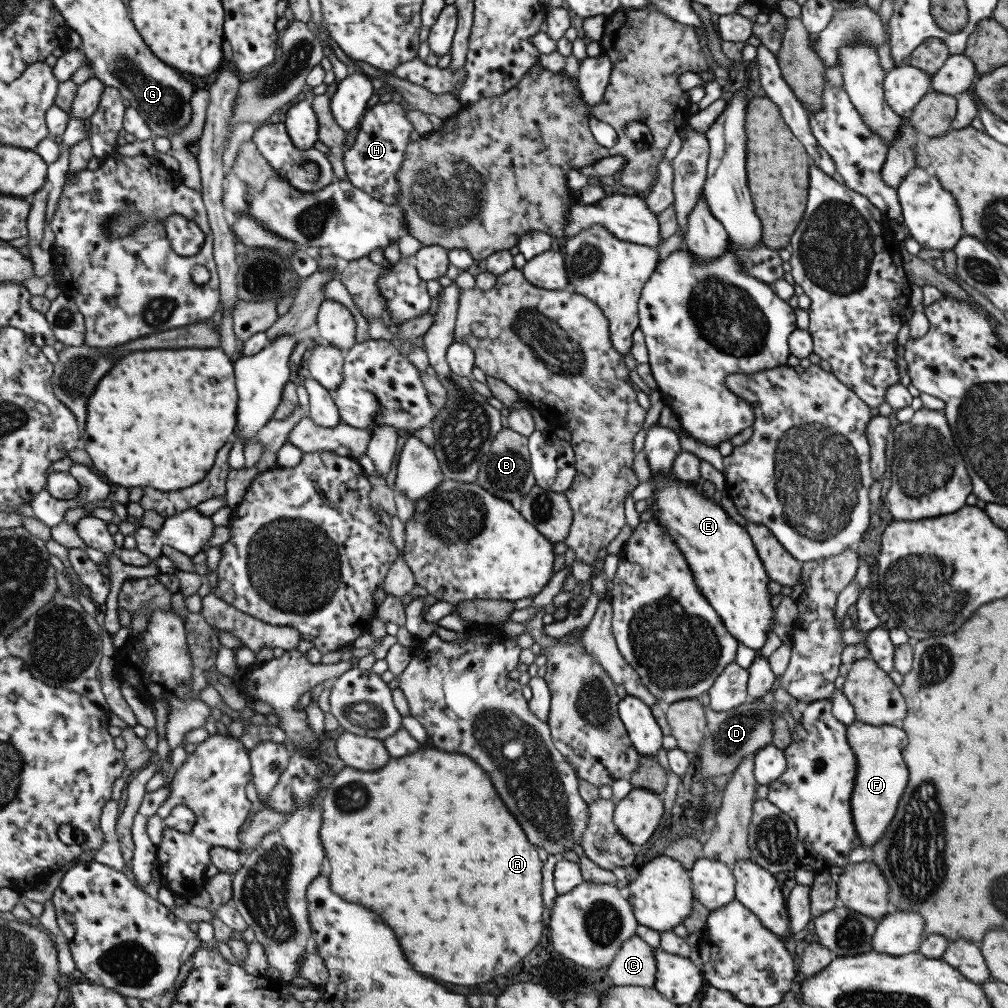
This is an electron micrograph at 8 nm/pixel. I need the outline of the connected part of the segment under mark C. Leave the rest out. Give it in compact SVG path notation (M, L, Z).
M638 936L624 940L605 968L607 978L615 986L653 986L655 947L645 944Z

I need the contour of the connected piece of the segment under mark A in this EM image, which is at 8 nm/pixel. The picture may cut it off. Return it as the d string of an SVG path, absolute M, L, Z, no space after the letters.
M433 746L419 747L407 756L387 759L387 764L372 771L358 771L351 767L342 767L331 778L324 788L320 800L321 824L319 840L325 850L325 858L329 862L329 884L333 880L333 892L353 904L361 904L371 908L393 932L399 940L399 946L407 960L415 966L419 974L435 974L433 980L451 982L459 986L472 986L479 982L487 982L497 974L507 972L521 958L537 948L541 936L542 901L542 860L538 857L536 846L531 844L515 818L505 810L503 802L495 794L487 773L469 755L445 752Z

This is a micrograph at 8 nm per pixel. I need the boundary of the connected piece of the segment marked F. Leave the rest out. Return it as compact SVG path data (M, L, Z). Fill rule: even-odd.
M853 721L846 726L846 741L856 760L856 773L850 798L853 828L862 842L862 847L870 847L887 830L905 788L907 767L900 754L907 737L897 723L870 725Z

